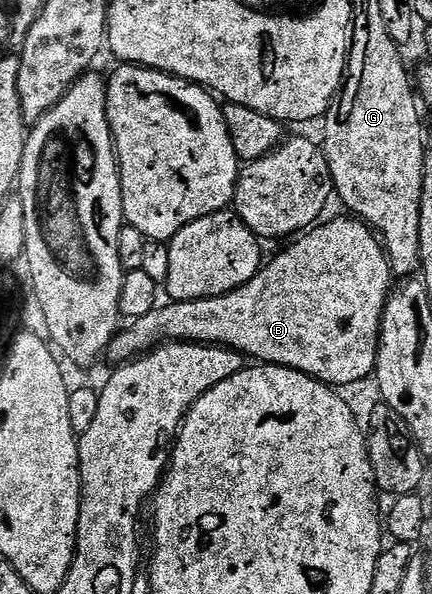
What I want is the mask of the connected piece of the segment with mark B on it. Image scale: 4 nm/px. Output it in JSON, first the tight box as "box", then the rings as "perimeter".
{"box":[106,216,393,388],"perimeter":[[[351,216],[344,217],[335,218],[332,222],[324,221],[322,224],[316,225],[313,232],[307,232],[296,237],[290,243],[292,246],[288,250],[281,251],[272,262],[270,259],[266,265],[256,272],[251,282],[237,287],[233,292],[222,296],[213,296],[212,298],[185,300],[184,302],[168,301],[166,304],[156,306],[153,312],[149,312],[149,316],[136,318],[120,329],[111,345],[108,346],[106,357],[108,359],[112,358],[115,364],[126,364],[165,342],[201,342],[208,346],[221,346],[229,350],[235,350],[238,354],[244,355],[259,364],[288,366],[290,370],[299,370],[303,374],[308,374],[310,378],[317,378],[321,382],[326,382],[332,388],[343,388],[339,386],[351,386],[354,382],[363,382],[366,378],[370,379],[374,375],[375,361],[379,355],[379,329],[383,319],[383,310],[387,307],[387,300],[393,289],[393,275],[390,260],[381,245],[380,239],[377,237],[376,231],[362,220],[356,220]]]}

